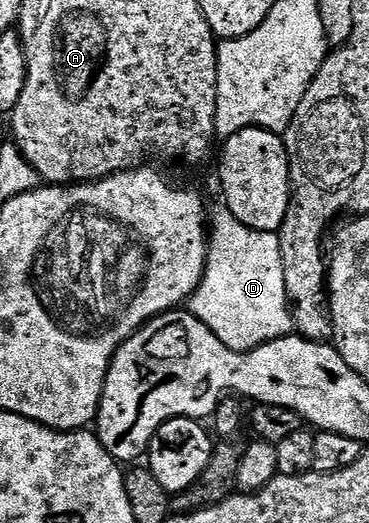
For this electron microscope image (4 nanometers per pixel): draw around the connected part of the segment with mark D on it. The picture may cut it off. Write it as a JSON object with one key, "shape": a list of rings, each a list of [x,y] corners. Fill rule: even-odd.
{"shape":[[[225,205],[209,215],[207,264],[189,300],[191,314],[234,351],[252,351],[295,331],[287,302],[281,245],[274,231],[249,229]]]}

